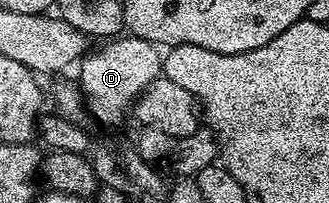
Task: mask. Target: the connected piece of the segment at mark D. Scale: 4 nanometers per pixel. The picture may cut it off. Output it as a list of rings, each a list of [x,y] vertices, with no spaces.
[[[127,34],[126,39],[122,38],[111,38],[98,45],[95,51],[93,48],[77,68],[79,71],[76,83],[82,92],[87,112],[93,118],[95,115],[102,123],[120,122],[128,115],[128,108],[142,91],[148,89],[148,85],[152,85],[152,81],[162,75],[164,55],[155,44],[131,34]]]

